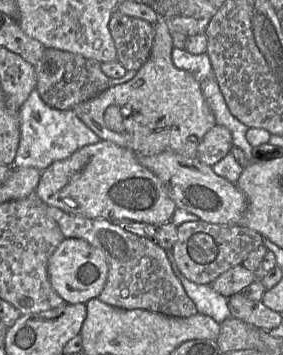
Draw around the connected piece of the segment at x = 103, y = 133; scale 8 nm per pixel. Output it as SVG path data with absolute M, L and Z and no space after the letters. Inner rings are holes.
M159 18L154 24L154 31L150 56L134 78L109 87L98 96L76 105L72 110L101 140L113 142L136 155L152 156L162 152L174 152L196 158L200 141L216 125L216 120L202 94L201 83L192 74L173 64L174 46L165 19ZM109 106L121 107L123 117L136 122L132 133L117 133L105 125L104 113Z

